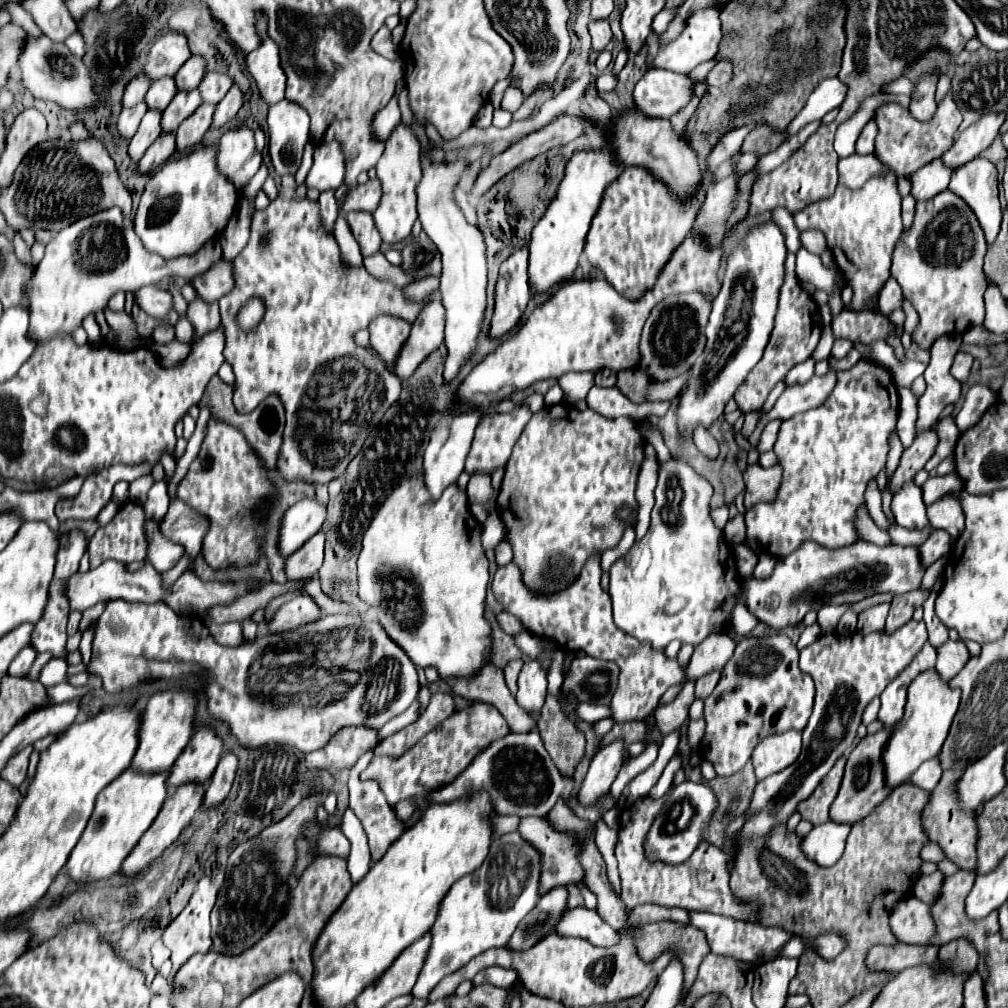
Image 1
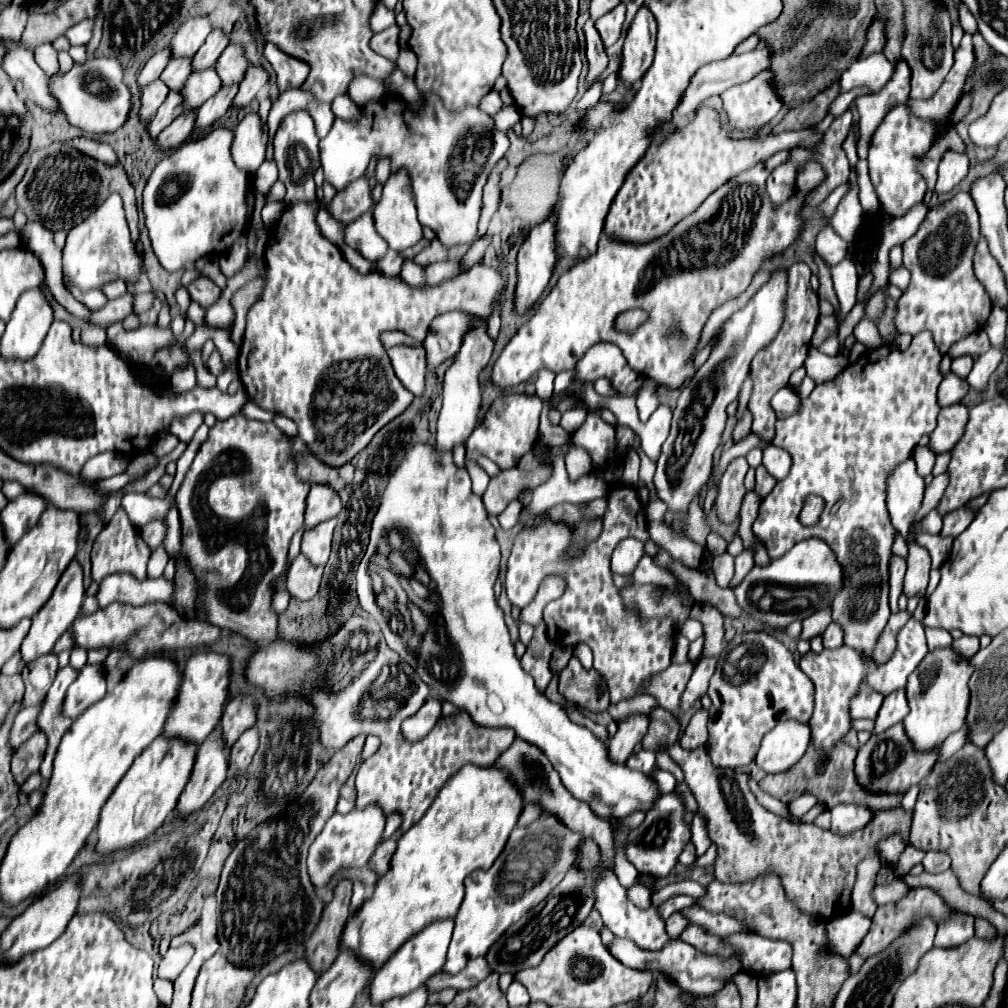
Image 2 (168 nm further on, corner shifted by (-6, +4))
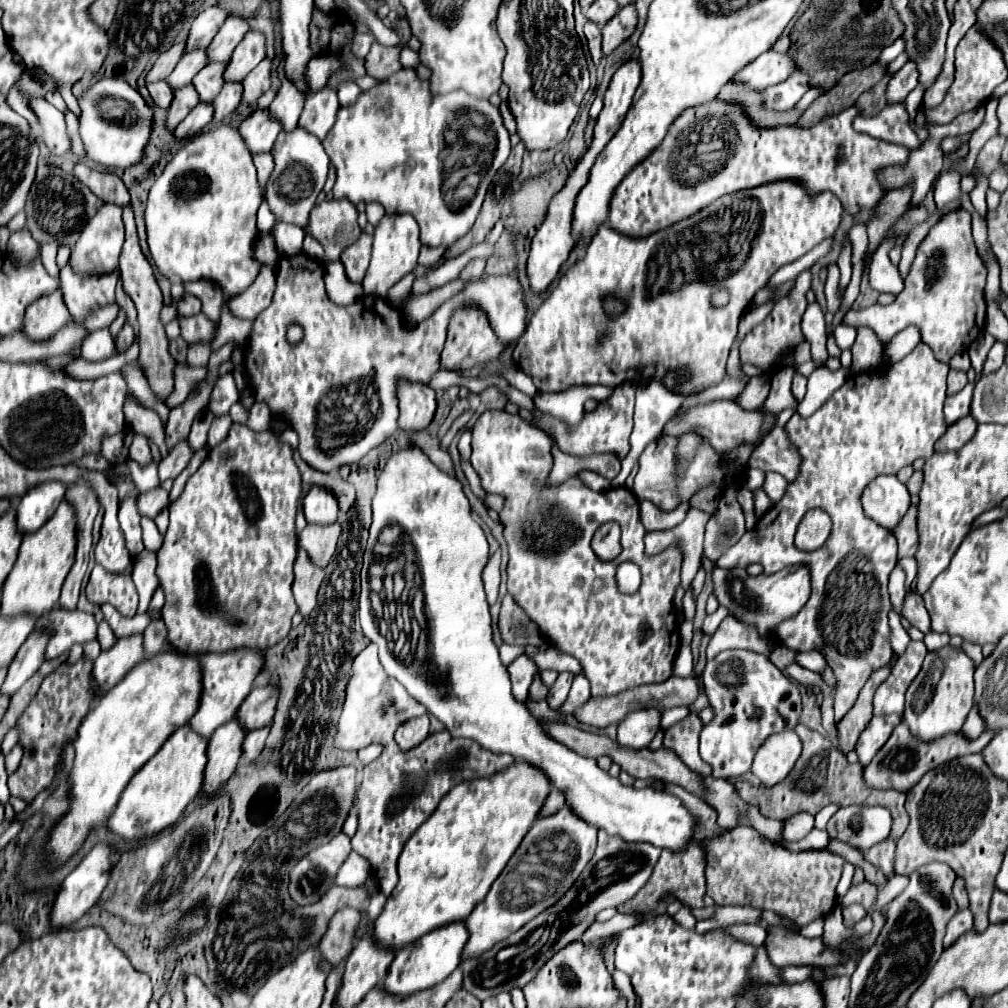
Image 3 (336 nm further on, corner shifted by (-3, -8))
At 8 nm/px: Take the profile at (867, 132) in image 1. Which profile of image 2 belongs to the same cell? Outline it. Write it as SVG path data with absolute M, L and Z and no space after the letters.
M900 57L900 61L894 67L892 79L876 93L858 97L854 103L858 105L860 113L860 143L858 143L858 157L866 159L868 157L868 139L872 139L872 131L882 123L884 115L896 107L898 103L904 103L910 95L910 67L908 63Z

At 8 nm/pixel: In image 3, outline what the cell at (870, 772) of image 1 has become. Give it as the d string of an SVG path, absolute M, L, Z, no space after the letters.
M899 723L895 727L893 735L889 737L889 741L881 747L881 751L877 751L877 755L871 759L871 763L865 765L863 781L869 787L875 787L875 789L895 789L895 791L907 793L913 785L917 785L917 781L921 781L921 777L929 769L933 769L941 763L947 763L951 759L957 759L961 755L979 753L991 739L993 739L991 731L983 731L979 735L979 739L975 739L975 741L967 741L961 733L949 733L949 735L945 735L945 737L933 741L933 743L917 741L917 747L915 747L915 737L909 733L905 723Z

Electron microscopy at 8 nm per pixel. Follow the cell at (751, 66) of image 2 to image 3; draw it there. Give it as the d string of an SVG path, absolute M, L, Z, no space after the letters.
M765 51L761 53L753 63L745 65L737 75L735 83L745 85L749 89L763 91L769 85L785 81L795 69L793 59L787 53L775 53L775 51Z

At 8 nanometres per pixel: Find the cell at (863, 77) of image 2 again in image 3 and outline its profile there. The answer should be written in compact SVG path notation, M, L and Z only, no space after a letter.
M897 39L895 43L891 43L889 47L885 47L883 51L881 51L881 55L879 55L879 63L891 63L899 53L903 53L903 39Z

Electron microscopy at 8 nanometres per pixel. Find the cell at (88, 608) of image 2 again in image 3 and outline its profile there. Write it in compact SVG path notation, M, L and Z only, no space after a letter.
M103 619L98 625L97 640L102 651L107 651L110 649L118 640L106 619Z

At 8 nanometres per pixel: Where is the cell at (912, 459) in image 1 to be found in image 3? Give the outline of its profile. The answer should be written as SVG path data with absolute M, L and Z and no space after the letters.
M967 415L967 417L959 419L957 423L953 423L953 425L947 427L945 435L937 441L935 451L937 453L957 451L957 449L961 449L975 435L975 431L977 431L977 421L971 415Z

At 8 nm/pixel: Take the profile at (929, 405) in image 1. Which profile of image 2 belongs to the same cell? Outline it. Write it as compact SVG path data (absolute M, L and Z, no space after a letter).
M948 373L948 375L944 377L944 381L940 383L940 387L938 387L938 403L940 403L942 407L960 403L966 393L968 393L968 383L966 383L966 379L960 379L960 377L956 377L954 373Z

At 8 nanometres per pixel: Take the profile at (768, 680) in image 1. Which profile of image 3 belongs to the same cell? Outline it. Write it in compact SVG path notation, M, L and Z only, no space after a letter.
M731 649L719 653L713 661L707 661L707 667L703 671L703 683L705 683L705 695L709 699L709 705L713 709L713 721L703 727L701 731L701 757L713 767L713 777L733 779L741 777L751 769L753 757L761 743L779 731L793 731L801 717L801 691L797 683L793 683L789 677L781 673L765 655L749 649Z

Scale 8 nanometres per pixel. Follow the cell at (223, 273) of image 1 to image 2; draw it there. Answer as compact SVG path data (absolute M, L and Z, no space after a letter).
M198 277L188 285L188 293L190 299L200 303L200 307L210 307L218 297L220 297L220 289L216 287L216 283L208 277Z

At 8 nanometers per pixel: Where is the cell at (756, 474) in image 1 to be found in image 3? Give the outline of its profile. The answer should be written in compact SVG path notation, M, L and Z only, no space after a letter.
M759 487L757 491L755 491L755 515L757 515L757 519L759 517L763 517L769 509L771 509L771 499L765 495L765 491Z

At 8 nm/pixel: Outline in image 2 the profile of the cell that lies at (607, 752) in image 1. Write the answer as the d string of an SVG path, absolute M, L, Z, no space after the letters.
M634 713L634 715L618 721L618 731L608 743L610 759L616 763L626 763L626 759L630 757L634 747L644 739L644 735L648 731L648 723L650 723L648 715L642 715L642 713Z

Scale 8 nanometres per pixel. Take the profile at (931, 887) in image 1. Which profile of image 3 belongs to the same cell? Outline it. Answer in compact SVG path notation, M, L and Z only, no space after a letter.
M849 905L843 909L843 925L847 929L853 929L853 925L859 923L865 915L867 915L867 911L861 905Z

